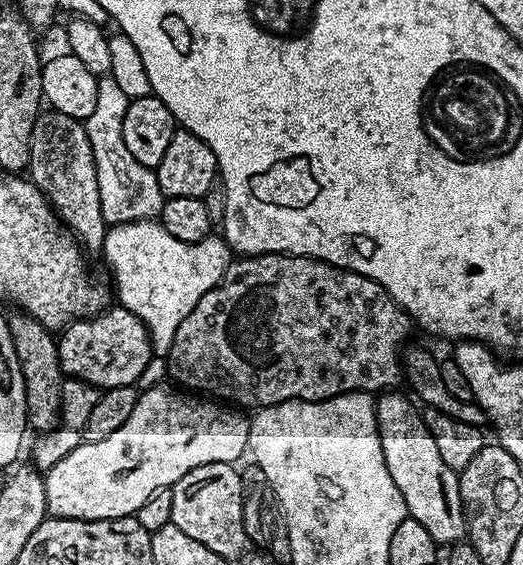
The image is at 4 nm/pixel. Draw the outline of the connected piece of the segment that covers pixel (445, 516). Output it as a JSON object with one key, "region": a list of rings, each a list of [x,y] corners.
{"region":[[[399,393],[380,394],[375,405],[377,429],[389,477],[393,477],[393,485],[397,485],[397,489],[401,489],[401,497],[405,497],[408,516],[425,525],[425,530],[436,545],[454,545],[467,534],[467,518],[461,505],[458,474],[445,465],[420,408],[406,394],[395,394]]]}

